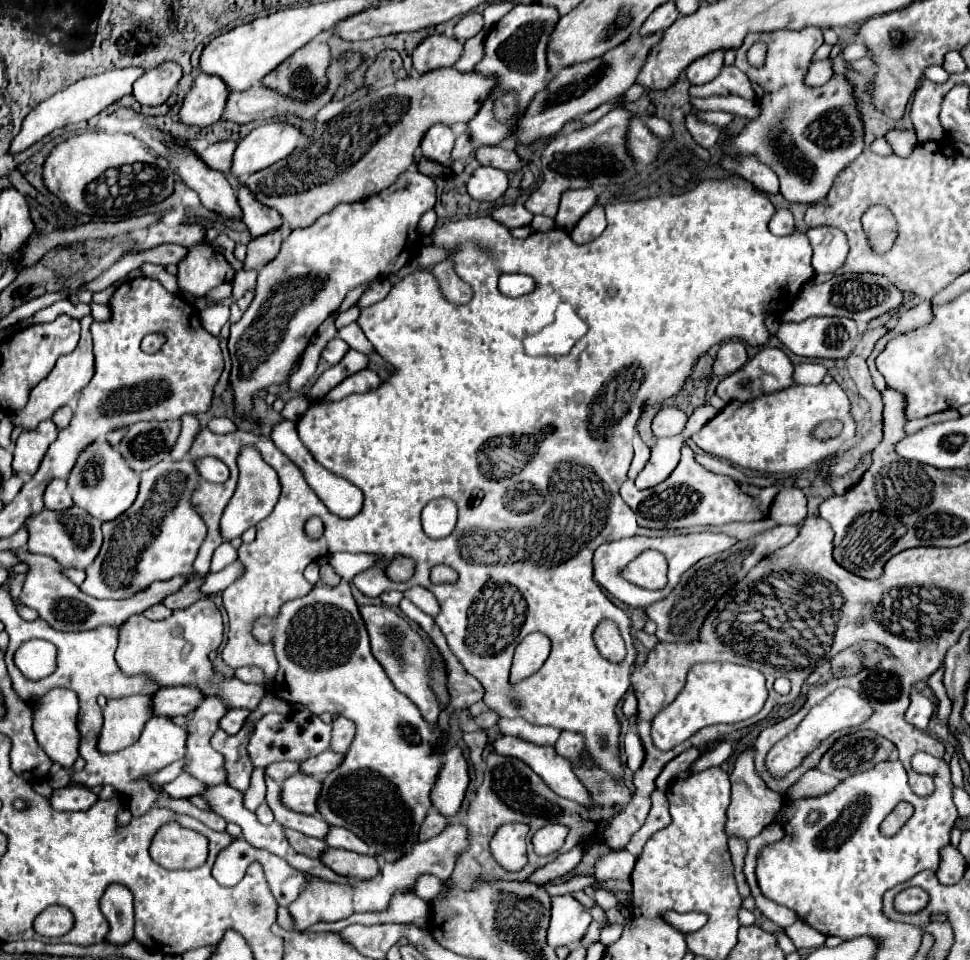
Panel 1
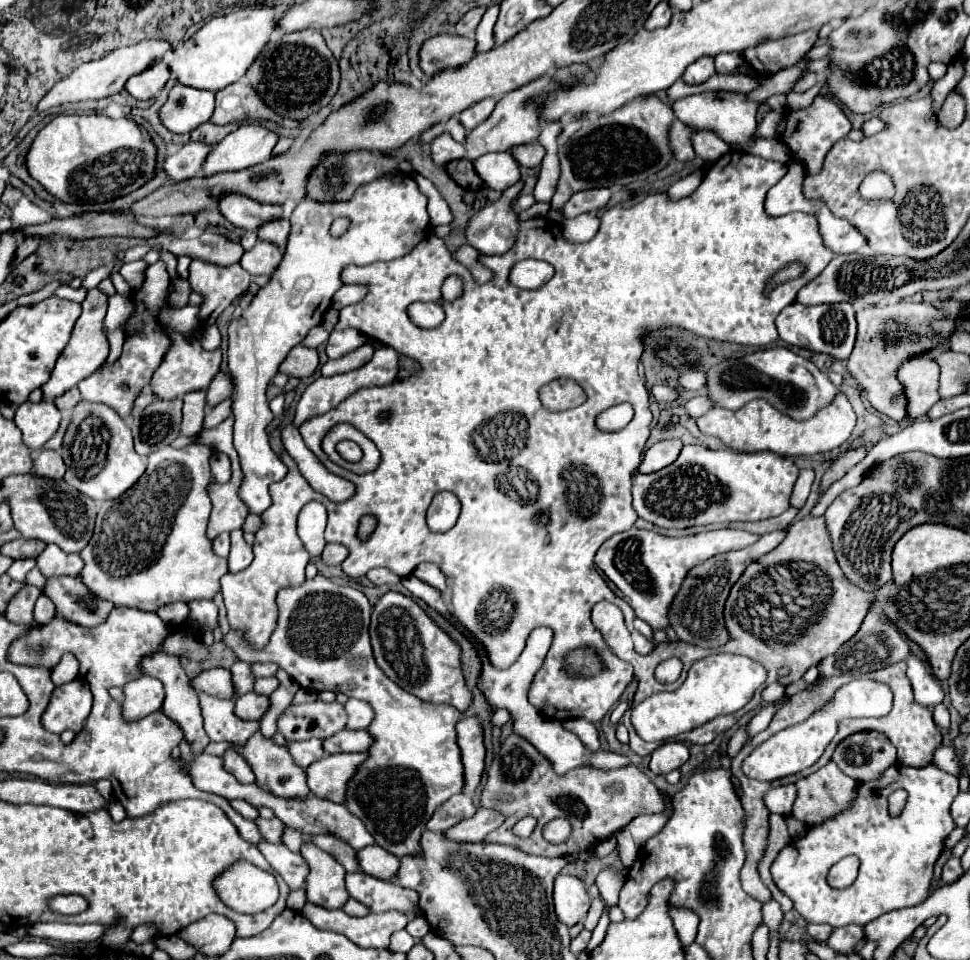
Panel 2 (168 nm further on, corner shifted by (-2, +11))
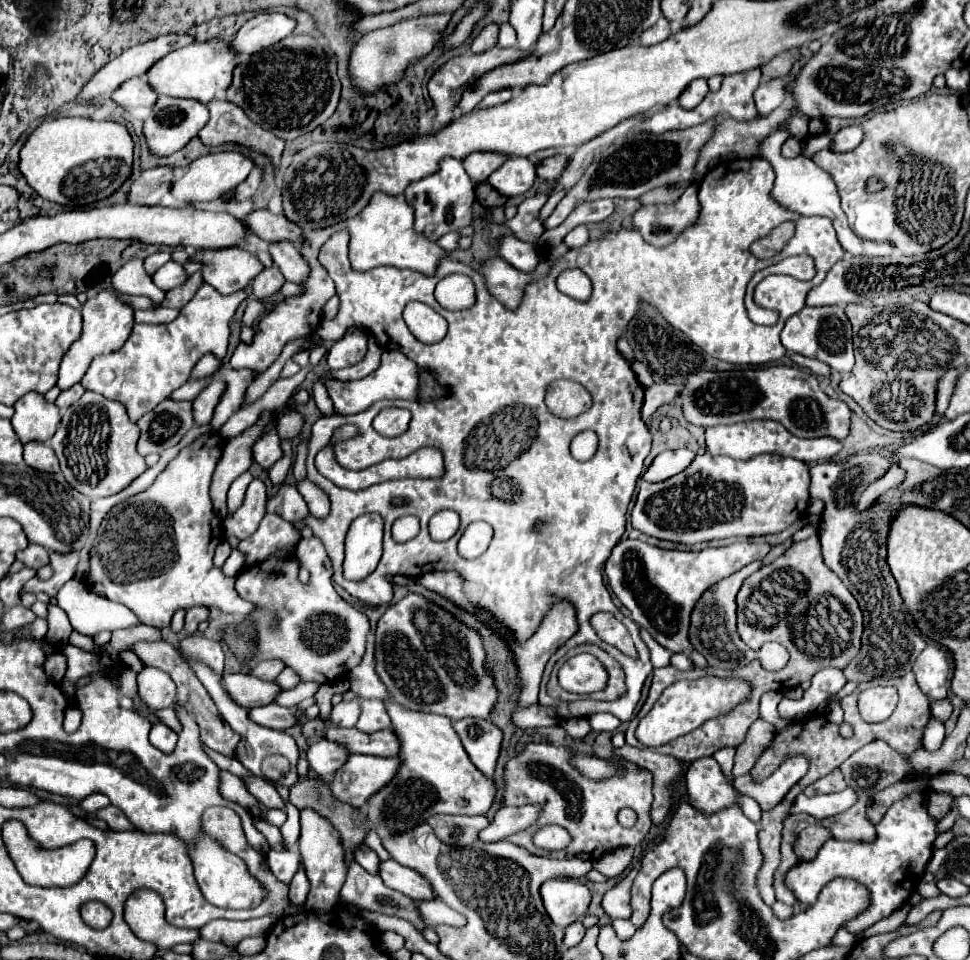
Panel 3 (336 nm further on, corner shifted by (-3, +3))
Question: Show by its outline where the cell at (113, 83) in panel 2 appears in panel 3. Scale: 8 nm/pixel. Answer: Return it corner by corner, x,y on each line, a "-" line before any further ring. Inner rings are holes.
181,32
181,34
167,34
167,36
159,36
159,38
155,38
155,40
149,40
149,42
143,42
143,44
137,44
137,46
133,46
133,48
129,48
129,50
125,50
123,54
119,54
117,58
113,58
109,64
105,64
87,84
85,84
85,88
83,88
83,100
93,100
93,98
97,98
97,96
101,96
101,94
111,94
115,88
119,88
125,80
129,80
129,78
135,78
135,76
143,76
157,60
161,60
163,56
167,56
169,52
173,52
173,50
177,50
177,48
183,48
183,46
189,46
189,44
193,44
195,42
195,38
193,36
189,36
189,34
185,34
185,32

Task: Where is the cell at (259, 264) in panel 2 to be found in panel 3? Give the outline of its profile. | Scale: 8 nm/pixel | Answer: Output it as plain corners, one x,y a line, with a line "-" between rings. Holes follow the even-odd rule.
273,264
271,268
265,268
265,270
253,280
253,284
251,284
253,298
265,300
265,298
277,294
283,284
285,284
285,278
283,278
283,274
279,272
279,268

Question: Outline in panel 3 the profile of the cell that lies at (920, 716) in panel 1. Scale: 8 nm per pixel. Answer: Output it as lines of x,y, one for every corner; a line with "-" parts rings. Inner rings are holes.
929,644
913,664
913,674
919,688
931,700
943,700
949,690
951,656
949,650
937,644

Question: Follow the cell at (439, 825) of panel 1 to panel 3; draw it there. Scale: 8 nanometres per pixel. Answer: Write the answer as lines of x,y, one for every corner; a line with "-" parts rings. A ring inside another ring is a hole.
431,816
427,820
435,836
449,846
469,846
479,838
479,832
487,828
489,820
485,816

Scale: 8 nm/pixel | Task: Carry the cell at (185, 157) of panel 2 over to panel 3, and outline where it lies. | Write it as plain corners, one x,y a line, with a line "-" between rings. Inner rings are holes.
153,168
139,174
131,180
131,190
127,192
127,202
141,206
155,206
163,194
169,192
173,180
173,168

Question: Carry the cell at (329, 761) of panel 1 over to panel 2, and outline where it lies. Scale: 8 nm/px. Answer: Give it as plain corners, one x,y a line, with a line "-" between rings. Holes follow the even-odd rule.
340,730
334,736
322,742
326,754
342,754
342,752
366,752
372,744
372,738
366,730

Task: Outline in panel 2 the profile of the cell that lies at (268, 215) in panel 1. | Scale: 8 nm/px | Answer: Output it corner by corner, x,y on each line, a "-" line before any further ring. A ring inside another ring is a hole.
282,218
282,220
270,220
270,224
262,224
262,228
258,228
258,238
274,242
280,248
284,248
288,232
290,232
290,224
288,224
286,218

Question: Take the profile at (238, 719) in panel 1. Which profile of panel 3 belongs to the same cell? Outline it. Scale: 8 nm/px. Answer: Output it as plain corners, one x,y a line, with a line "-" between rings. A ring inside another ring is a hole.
267,704
267,706
257,706
249,710
249,718
261,726
273,728
273,730
287,730
299,722
297,714
293,708
283,708
279,704

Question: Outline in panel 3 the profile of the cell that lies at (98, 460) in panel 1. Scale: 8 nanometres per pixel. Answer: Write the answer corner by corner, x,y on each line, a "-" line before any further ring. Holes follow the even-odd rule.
85,392
61,418
55,436
49,440
65,480
85,496
111,496
125,490
147,466
137,452
139,426
129,420
123,404
107,400
97,392

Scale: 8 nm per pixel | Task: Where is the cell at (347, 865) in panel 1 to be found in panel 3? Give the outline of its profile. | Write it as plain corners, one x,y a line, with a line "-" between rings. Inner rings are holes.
387,860
387,862
381,862
381,868
379,868
379,876
383,878
383,882
413,898
413,900
433,900
437,898
429,880
425,876
421,876
419,872
407,868
407,866
399,866
395,860

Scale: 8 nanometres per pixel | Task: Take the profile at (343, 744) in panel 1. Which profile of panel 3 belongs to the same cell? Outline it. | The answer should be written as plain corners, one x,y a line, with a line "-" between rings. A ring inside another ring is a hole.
363,700
361,706
363,706
363,710
361,710
361,718
357,722
357,730
371,734
371,732
379,732
379,730
385,730
391,726
389,714
381,700

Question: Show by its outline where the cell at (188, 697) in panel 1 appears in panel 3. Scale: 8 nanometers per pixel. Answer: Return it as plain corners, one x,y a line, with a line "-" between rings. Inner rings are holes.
225,674
223,684
231,698
243,708
255,708
275,702
275,696
281,692
277,682
259,680
253,674

